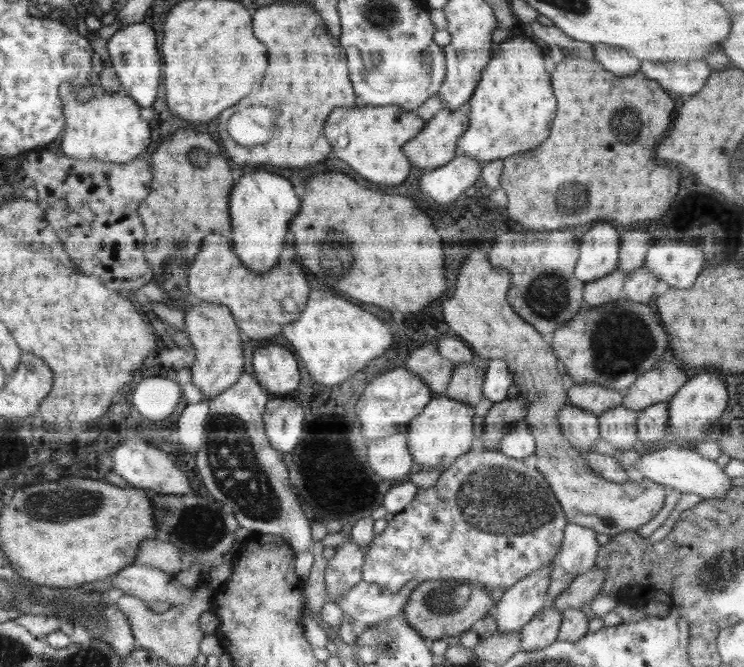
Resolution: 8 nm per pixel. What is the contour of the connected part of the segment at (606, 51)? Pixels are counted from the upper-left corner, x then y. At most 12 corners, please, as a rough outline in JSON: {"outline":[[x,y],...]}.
{"outline":[[594,46],[595,61],[606,71],[633,76],[641,60],[619,47]]}

